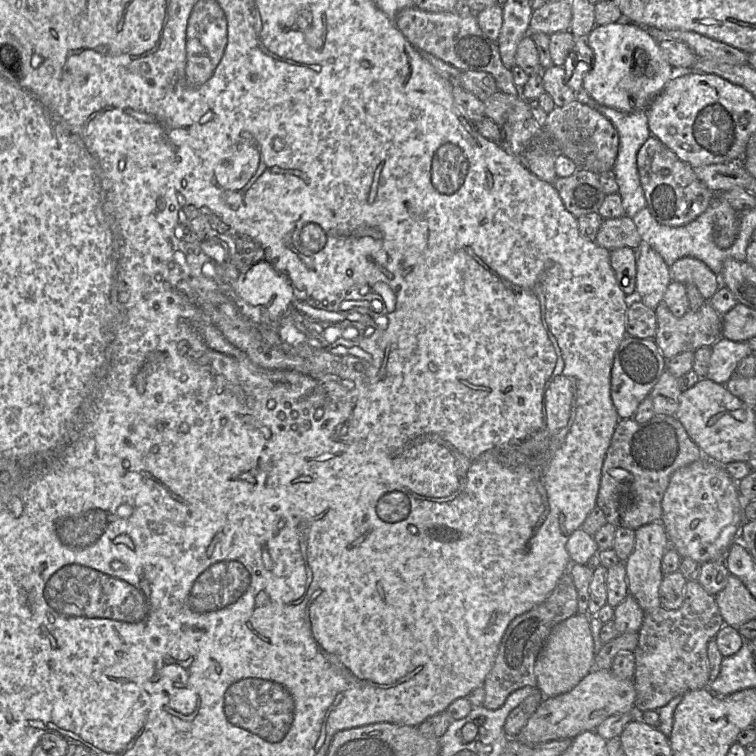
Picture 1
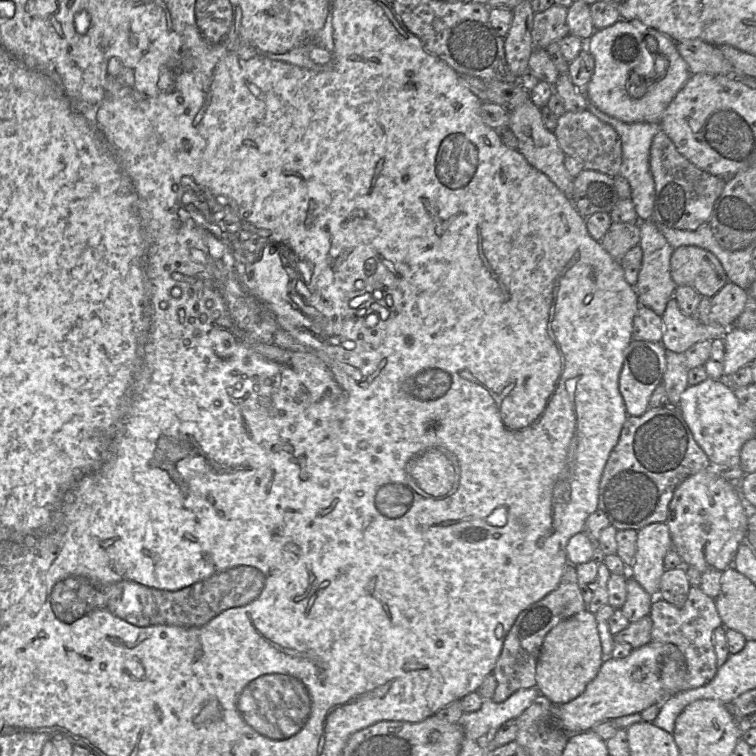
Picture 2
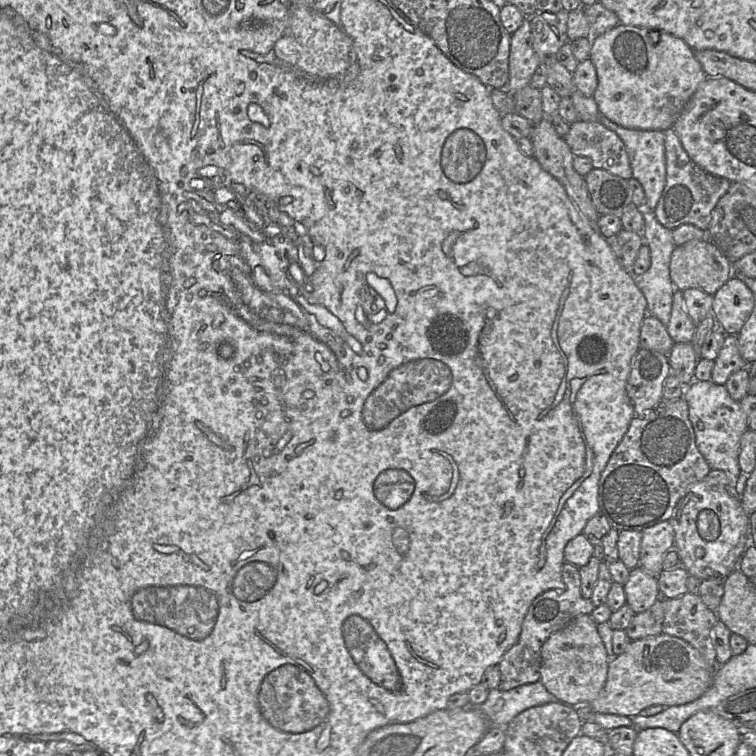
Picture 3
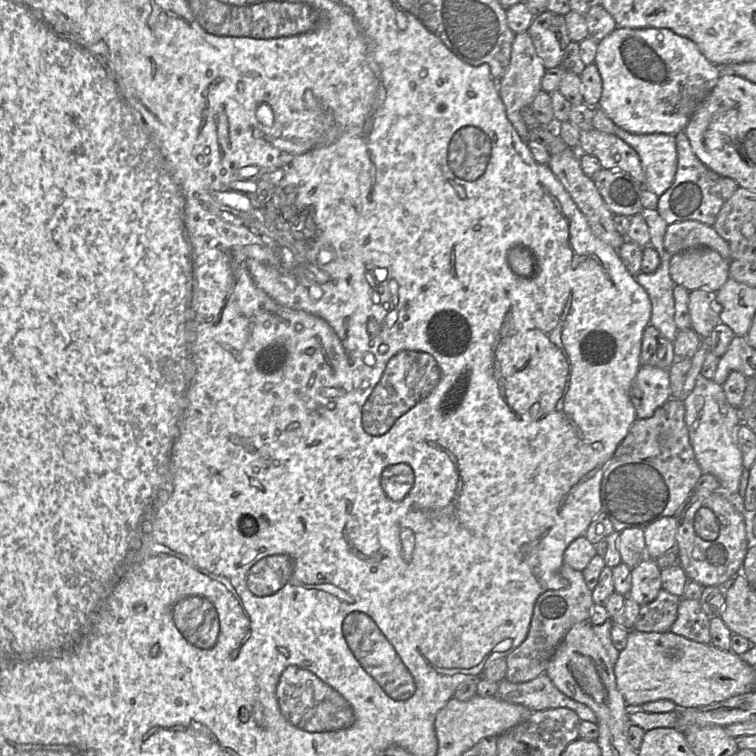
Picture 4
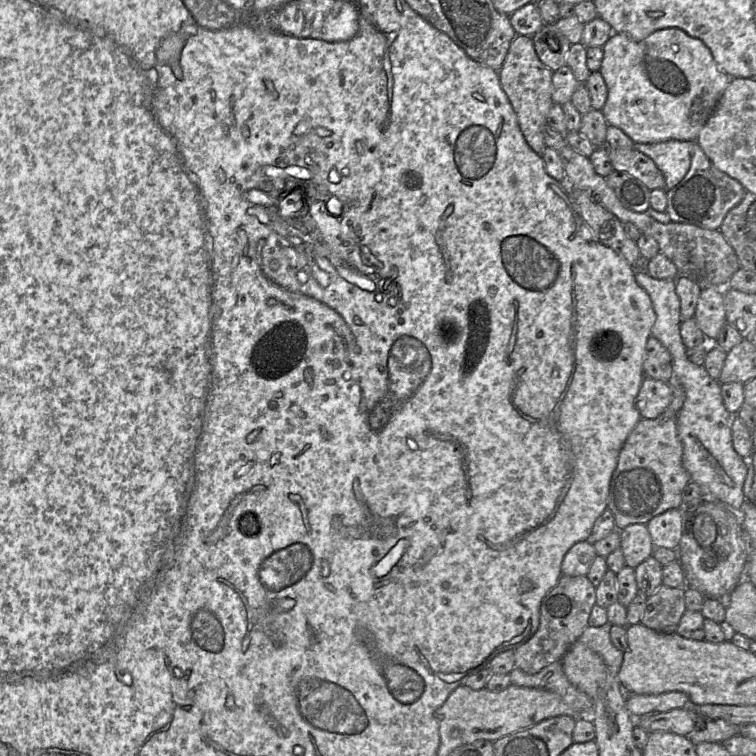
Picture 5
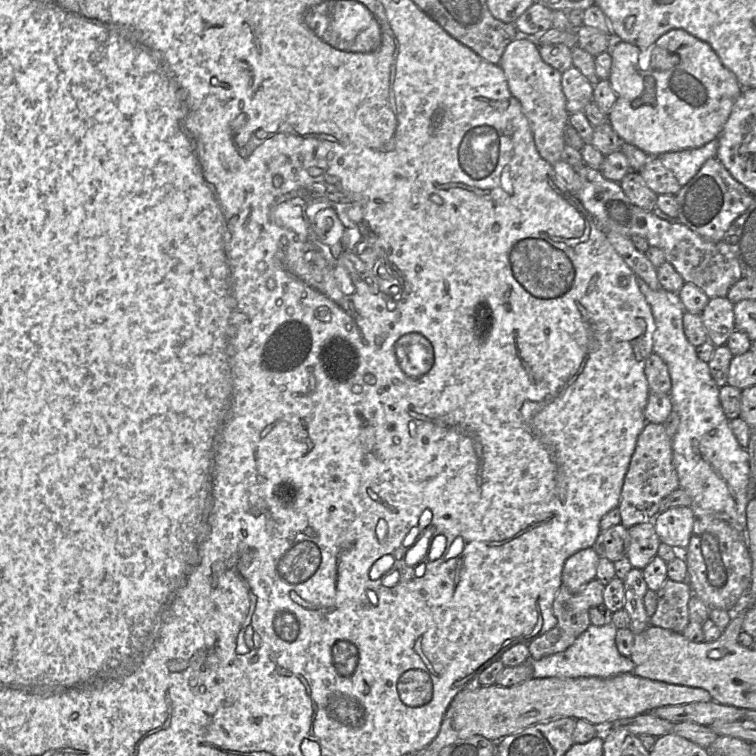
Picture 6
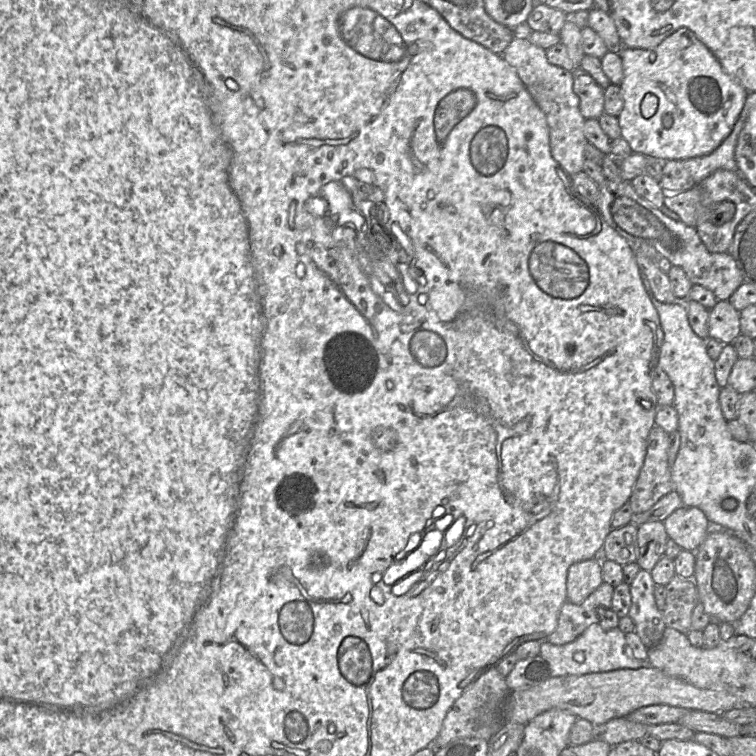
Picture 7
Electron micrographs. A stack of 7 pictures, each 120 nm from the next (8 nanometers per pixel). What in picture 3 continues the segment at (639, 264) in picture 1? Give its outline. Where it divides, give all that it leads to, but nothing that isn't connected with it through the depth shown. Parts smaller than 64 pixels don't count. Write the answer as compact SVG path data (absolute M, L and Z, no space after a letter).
M647 209L641 210L644 219L642 237L644 244L648 245L650 249L651 264L645 273L635 277L635 283L647 301L647 314L655 316L665 326L667 326L671 316L673 295L676 290L672 280L670 279L670 260L675 248L671 234L672 230L664 227L657 220L654 211Z

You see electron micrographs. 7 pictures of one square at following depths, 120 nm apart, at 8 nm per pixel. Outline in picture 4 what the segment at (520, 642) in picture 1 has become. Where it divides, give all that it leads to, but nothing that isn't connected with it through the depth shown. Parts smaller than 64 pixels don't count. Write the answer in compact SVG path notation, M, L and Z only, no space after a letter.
M563 563L560 575L567 579L568 585L561 589L547 590L537 598L525 640L505 657L505 679L511 683L527 682L545 673L551 657L568 631L575 624L590 620L594 601L582 572Z

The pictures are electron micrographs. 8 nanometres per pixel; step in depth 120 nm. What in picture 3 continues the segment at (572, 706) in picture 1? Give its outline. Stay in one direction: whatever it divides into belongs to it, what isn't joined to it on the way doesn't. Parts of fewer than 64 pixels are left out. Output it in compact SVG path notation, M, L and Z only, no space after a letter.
M660 633L643 639L631 640L625 651L611 657L607 680L599 696L589 703L592 711L620 716L635 716L650 706L665 707L683 705L698 699L712 683L716 668L707 665L701 654L686 641Z

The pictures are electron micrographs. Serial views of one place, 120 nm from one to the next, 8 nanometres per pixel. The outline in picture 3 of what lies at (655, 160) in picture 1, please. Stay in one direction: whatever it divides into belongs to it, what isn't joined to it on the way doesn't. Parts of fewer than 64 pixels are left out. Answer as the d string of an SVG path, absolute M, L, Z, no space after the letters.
M673 128L663 131L663 133L666 183L654 209L654 214L657 220L670 230L683 224L692 224L702 230L707 230L712 219L712 210L719 199L728 191L731 182L724 177L715 176L695 164L683 148Z

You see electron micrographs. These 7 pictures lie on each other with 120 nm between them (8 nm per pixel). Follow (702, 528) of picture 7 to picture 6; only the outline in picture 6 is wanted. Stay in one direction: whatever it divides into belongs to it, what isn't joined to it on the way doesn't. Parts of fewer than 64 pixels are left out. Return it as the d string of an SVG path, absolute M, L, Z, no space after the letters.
M673 507L660 512L654 519L655 531L662 543L668 544L680 553L689 544L698 511L694 507Z

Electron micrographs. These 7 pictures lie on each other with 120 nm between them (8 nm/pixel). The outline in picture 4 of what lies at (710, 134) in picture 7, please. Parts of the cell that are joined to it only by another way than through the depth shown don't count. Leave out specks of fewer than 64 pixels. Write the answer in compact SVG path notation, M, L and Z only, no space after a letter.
M617 27L598 42L594 63L602 79L602 94L598 107L616 126L634 134L676 135L684 132L691 116L722 74L721 68L709 62L693 41L667 28Z

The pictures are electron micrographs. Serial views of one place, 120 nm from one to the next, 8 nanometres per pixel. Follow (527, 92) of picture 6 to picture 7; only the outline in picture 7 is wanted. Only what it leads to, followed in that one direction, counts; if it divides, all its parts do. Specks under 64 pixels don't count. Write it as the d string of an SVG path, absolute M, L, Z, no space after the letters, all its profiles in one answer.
M514 37L502 53L502 57L514 68L533 100L544 113L553 158L569 175L581 172L587 144L584 134L586 119L580 112L579 97L573 91L572 71L551 64L546 57L545 49L531 43L527 38Z

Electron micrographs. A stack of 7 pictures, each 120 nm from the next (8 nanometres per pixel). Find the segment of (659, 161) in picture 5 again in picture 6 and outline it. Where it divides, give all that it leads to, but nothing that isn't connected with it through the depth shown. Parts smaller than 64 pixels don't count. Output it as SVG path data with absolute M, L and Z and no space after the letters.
M718 138L693 149L667 152L658 157L662 164L671 170L681 186L687 184L709 158L716 158Z

